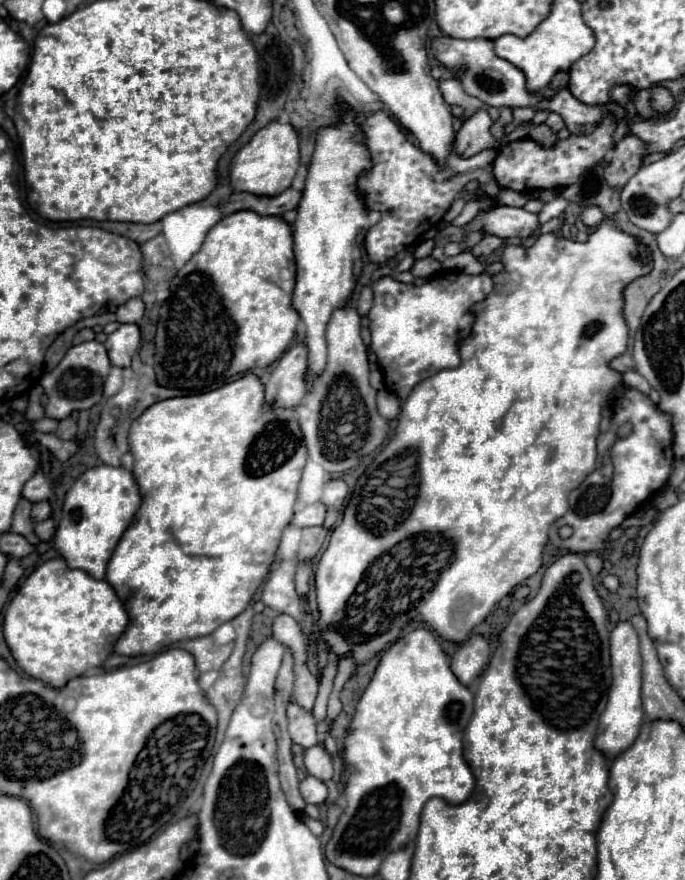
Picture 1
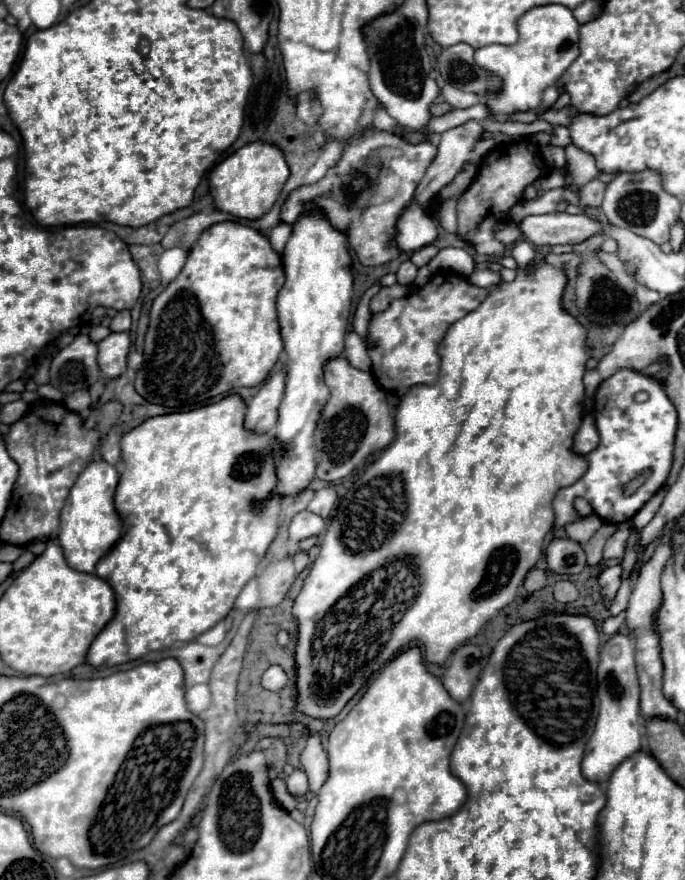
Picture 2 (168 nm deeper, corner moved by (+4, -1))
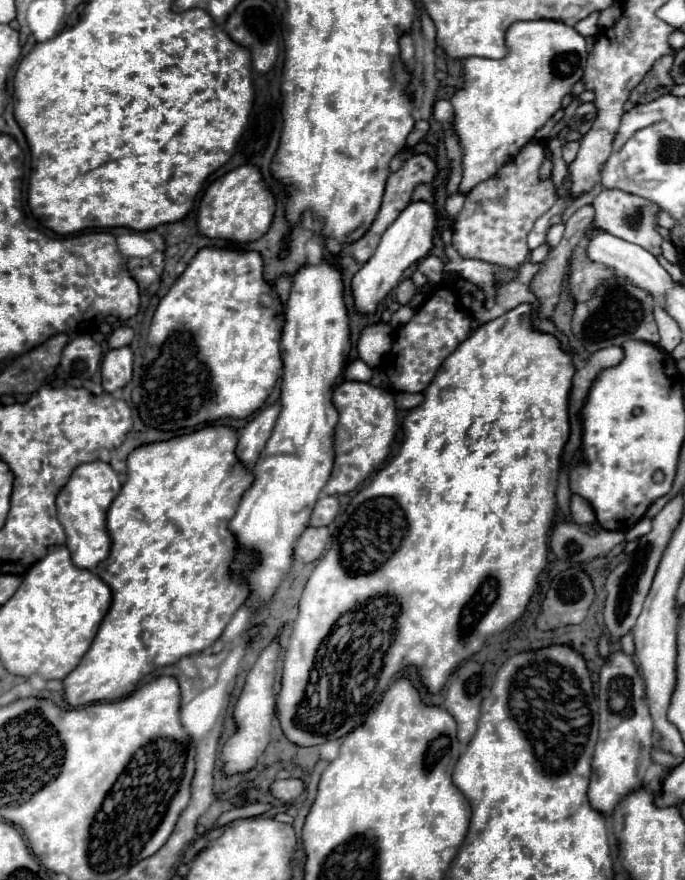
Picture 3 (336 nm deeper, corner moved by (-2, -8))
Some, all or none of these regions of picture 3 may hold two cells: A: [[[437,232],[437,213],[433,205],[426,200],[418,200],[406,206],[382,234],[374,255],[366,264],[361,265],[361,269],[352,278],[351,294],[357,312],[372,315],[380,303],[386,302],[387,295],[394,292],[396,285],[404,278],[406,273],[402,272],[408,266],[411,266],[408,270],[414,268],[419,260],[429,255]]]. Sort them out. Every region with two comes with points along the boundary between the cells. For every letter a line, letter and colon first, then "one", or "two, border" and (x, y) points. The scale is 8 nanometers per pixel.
A: one

